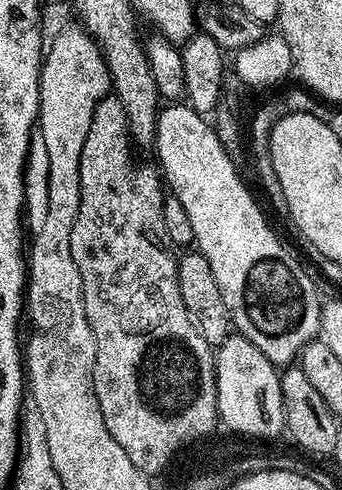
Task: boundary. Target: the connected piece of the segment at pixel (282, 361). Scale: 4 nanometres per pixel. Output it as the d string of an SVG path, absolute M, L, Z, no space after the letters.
M183 102L168 103L160 111L159 119L155 122L155 142L153 145L153 151L159 155L159 160L157 159L158 167L161 169L161 175L170 195L176 196L181 202L181 206L185 206L185 214L189 214L189 223L193 226L193 234L195 235L194 247L209 262L209 266L213 270L213 278L217 278L217 287L221 290L221 298L225 298L225 310L231 316L234 331L238 335L244 336L249 342L253 342L253 346L257 346L257 350L261 350L261 354L265 354L265 358L269 358L271 364L276 366L290 365L298 357L300 350L309 341L316 339L320 335L319 313L321 311L321 299L319 300L319 292L315 289L310 274L303 269L302 262L279 241L279 236L271 229L270 222L263 217L258 202L251 197L250 190L243 185L243 180L239 177L240 169L230 160L229 154L225 152L221 142L218 141L214 127L208 121L206 124L203 120L206 119L200 113L194 112L190 106Z

